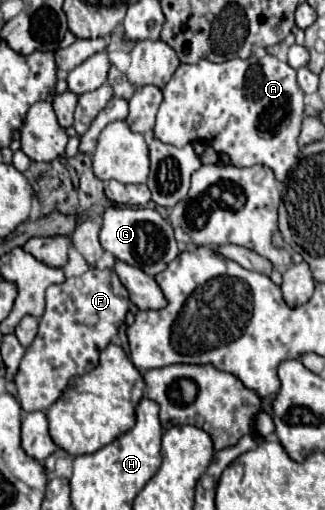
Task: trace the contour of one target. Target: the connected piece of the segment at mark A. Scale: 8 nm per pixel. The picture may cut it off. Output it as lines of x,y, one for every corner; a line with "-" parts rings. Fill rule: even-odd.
263,55
261,59
231,59
223,63
211,63
207,59
195,65
181,63
171,81
163,89
165,99
157,113
157,125
153,129
155,137
175,147
183,147
191,141
203,139
209,145
213,145
217,153
227,153
231,157
231,165
267,165
275,171
275,177
283,181
287,171
297,161
297,137
303,119
303,91
299,89
295,73
297,71
293,67
289,67
273,55

